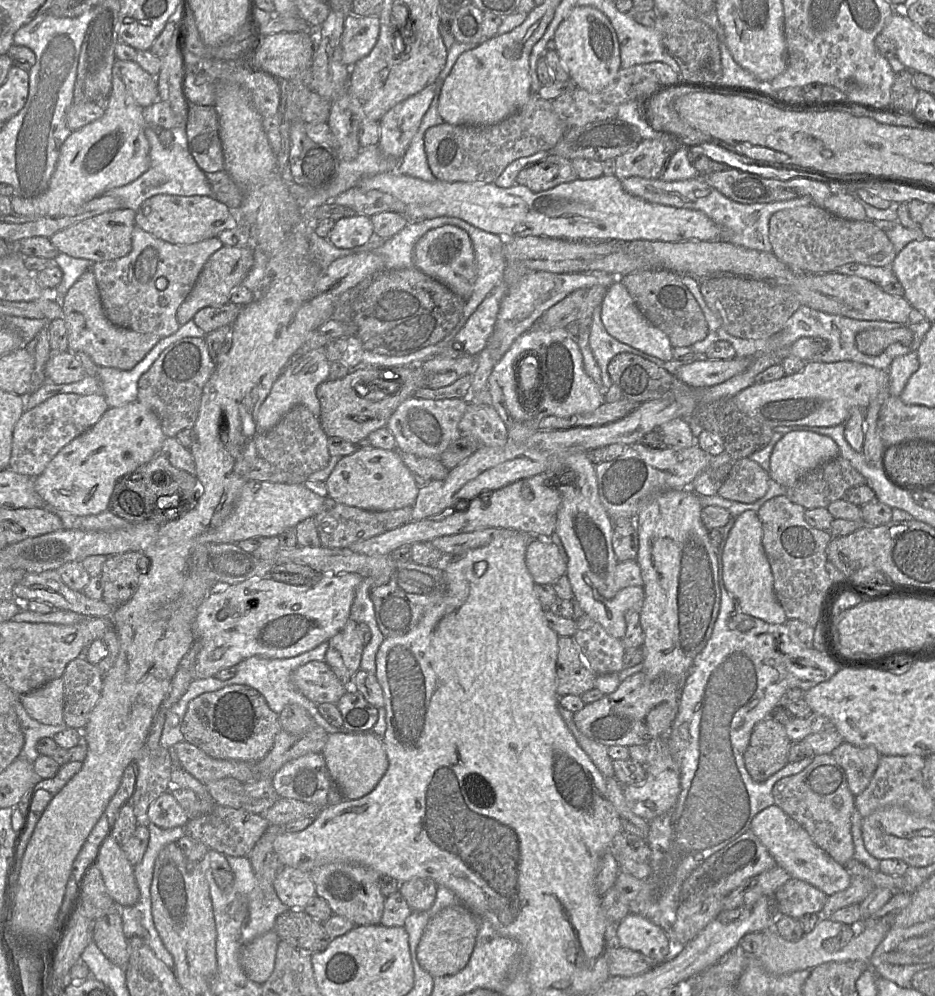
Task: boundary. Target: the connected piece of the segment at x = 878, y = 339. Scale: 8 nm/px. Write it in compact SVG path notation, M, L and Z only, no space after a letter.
M903 326L898 329L866 329L856 335L858 350L864 354L880 355L890 344L909 345L913 340L913 332Z

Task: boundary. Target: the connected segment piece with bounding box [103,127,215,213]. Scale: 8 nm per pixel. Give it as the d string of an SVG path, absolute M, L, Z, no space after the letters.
M146 127L145 136L149 143L150 166L147 171L141 174L132 182L108 190L105 194L120 200L122 208L129 208L136 213L139 207L150 197L158 194L168 194L177 196L208 196L215 199L214 193L206 178L206 173L198 166L189 151L188 140L185 127L175 127L169 129L174 136L174 144L170 147L162 145L158 134L161 127Z

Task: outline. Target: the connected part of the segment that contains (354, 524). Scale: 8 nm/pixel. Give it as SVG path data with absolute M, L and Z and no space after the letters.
M326 496L325 501L314 517L321 545L328 548L348 548L352 544L378 536L412 521L412 507L395 510L370 511L339 503Z

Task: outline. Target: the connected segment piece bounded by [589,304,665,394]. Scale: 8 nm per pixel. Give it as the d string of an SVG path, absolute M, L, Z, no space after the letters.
M601 304L593 312L589 343L601 371L604 394L614 384L608 373L608 364L617 354L627 352L641 356L659 367L665 365L665 362L659 358L646 354L612 337L602 323Z

